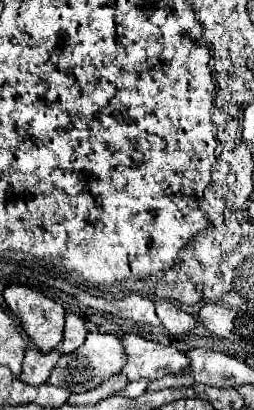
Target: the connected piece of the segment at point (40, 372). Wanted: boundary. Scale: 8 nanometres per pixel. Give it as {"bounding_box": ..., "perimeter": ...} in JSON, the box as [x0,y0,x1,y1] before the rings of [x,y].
{"bounding_box":[21,347,61,385],"perimeter":[[[35,347],[27,349],[25,353],[25,361],[23,361],[23,373],[21,373],[21,379],[29,385],[41,385],[47,381],[47,377],[51,375],[53,367],[57,365],[61,353],[57,349],[49,351],[49,353],[43,353]]]}

